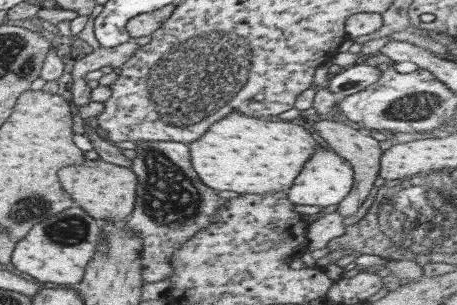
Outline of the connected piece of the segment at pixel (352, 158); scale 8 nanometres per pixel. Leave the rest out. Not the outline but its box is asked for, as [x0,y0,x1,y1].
[313,119,384,219]

